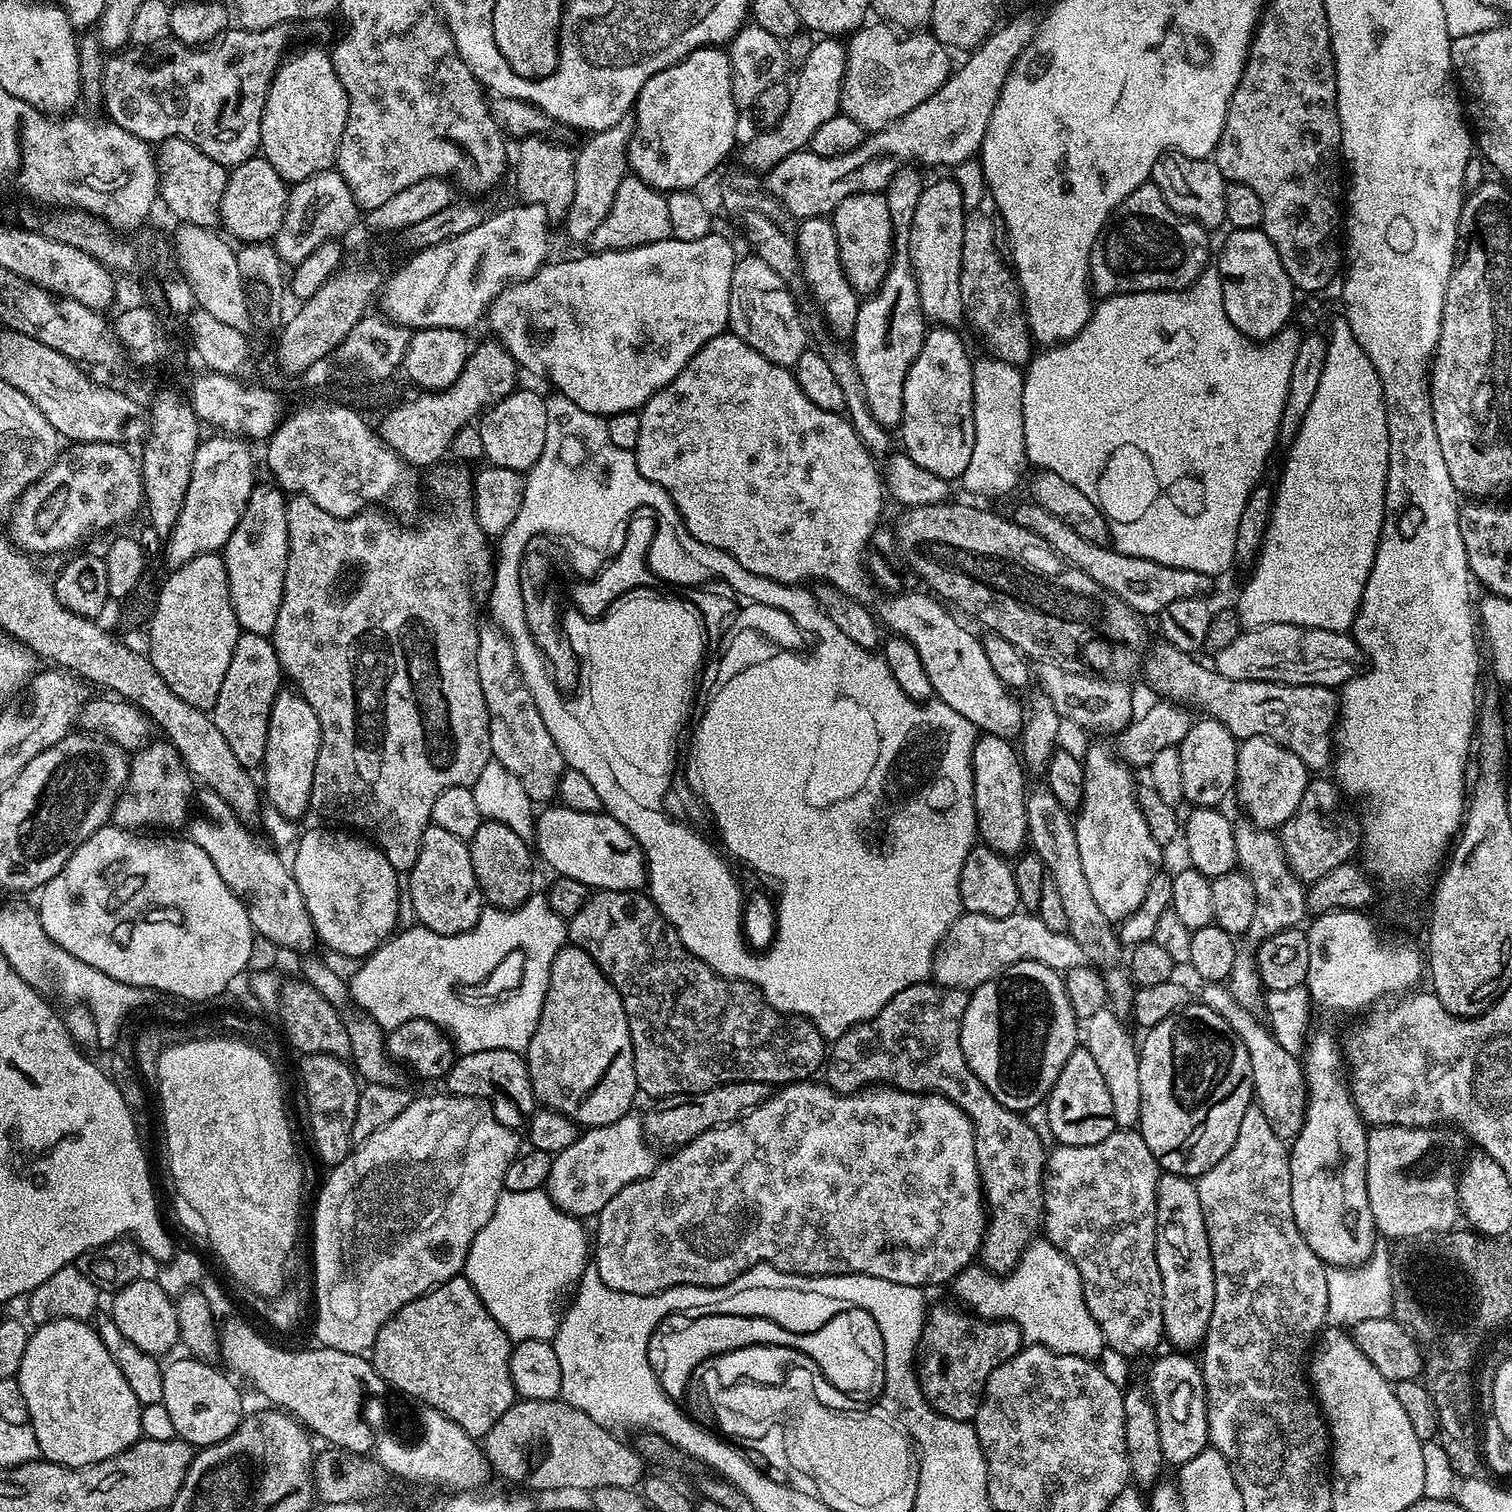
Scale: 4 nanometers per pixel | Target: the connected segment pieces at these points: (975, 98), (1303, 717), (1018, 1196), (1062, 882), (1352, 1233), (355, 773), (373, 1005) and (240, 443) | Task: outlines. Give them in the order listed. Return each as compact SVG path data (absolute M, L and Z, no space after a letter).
M989 36L977 48L973 48L965 60L968 61L961 68L959 65L949 75L947 82L933 96L926 98L926 102L910 110L910 114L888 124L881 132L871 133L858 146L858 150L850 150L850 154L838 154L838 158L822 158L822 154L801 150L782 158L782 162L778 162L766 174L768 193L793 218L828 216L840 201L842 195L840 184L845 184L848 187L845 189L849 193L883 193L891 185L888 183L895 178L896 171L903 164L964 164L971 156L973 159L979 153L982 142L986 138L990 114L994 112L1003 84L1000 80L992 80L992 39Z
M1163 642L1157 643L1156 656L1149 655L1145 657L1143 662L1143 676L1148 678L1148 684L1157 692L1157 697L1163 698L1165 701L1171 702L1183 702L1185 705L1193 706L1192 704L1197 704L1201 708L1203 715L1205 717L1220 720L1225 724L1230 730L1230 734L1235 736L1237 741L1249 740L1255 736L1264 736L1267 740L1272 740L1276 744L1281 744L1284 748L1291 750L1296 757L1303 762L1308 769L1313 773L1320 774L1324 767L1331 765L1334 760L1334 729L1338 723L1338 696L1333 689L1327 688L1326 686L1318 686L1317 684L1275 684L1274 682L1266 682L1265 680L1231 680L1226 678L1222 674L1216 672L1215 667L1209 666L1208 668L1204 664L1199 664L1196 661L1197 657L1195 655L1178 650L1172 644L1166 644Z
M925 982L906 986L874 1018L864 1020L848 1028L837 1040L831 1041L826 1056L828 1087L849 1096L869 1086L891 1086L903 1092L934 1092L954 1102L968 1115L976 1135L976 1165L980 1171L980 1182L984 1189L986 1205L986 1231L984 1243L978 1253L983 1267L993 1274L1007 1274L1020 1262L1024 1249L1037 1239L1044 1223L1044 1169L1046 1167L1046 1147L1040 1136L1027 1124L1018 1112L1009 1112L980 1079L970 1070L962 1054L960 1031L962 1018L966 1014L969 993L963 988L951 988L935 982Z
M1040 782L1037 788L1029 787L1026 795L1026 822L1028 823L1027 843L1031 851L1042 858L1044 869L1048 876L1054 878L1054 886L1058 886L1058 895L1062 897L1062 907L1066 909L1068 919L1068 935L1082 946L1084 957L1093 965L1103 966L1109 960L1110 963L1121 963L1122 945L1113 921L1102 914L1098 902L1094 902L1094 894L1090 891L1090 882L1086 882L1086 870L1082 870L1082 857L1078 855L1078 838L1076 837L1076 825L1074 816L1069 809L1054 798L1047 783Z
M1320 1032L1316 1037L1313 1035L1307 1041L1306 1051L1302 1056L1302 1065L1304 1070L1304 1080L1307 1084L1307 1107L1304 1109L1304 1119L1301 1130L1290 1144L1290 1186L1292 1187L1292 1205L1294 1206L1294 1222L1298 1222L1298 1230L1302 1234L1302 1238L1306 1238L1306 1242L1310 1246L1310 1250L1314 1250L1314 1254L1318 1254L1318 1258L1323 1260L1325 1265L1340 1265L1344 1268L1351 1268L1357 1265L1364 1265L1368 1261L1368 1257L1372 1253L1375 1246L1378 1233L1376 1231L1376 1223L1372 1217L1370 1210L1370 1198L1368 1197L1368 1134L1369 1129L1366 1127L1364 1119L1360 1116L1356 1104L1352 1101L1349 1081L1346 1079L1345 1073L1340 1073L1340 1064L1342 1068L1342 1048L1336 1040L1328 1032Z
M448 468L444 472L444 477L437 482L436 488L440 491L440 496L444 499L444 509L436 512L420 529L416 528L399 528L396 524L391 524L382 513L376 512L380 510L365 510L359 512L356 516L335 516L334 514L326 514L326 510L322 510L322 506L318 506L308 496L293 495L287 501L286 508L286 528L289 530L289 554L286 562L285 570L285 586L282 590L281 605L278 606L277 621L271 632L270 639L274 650L278 654L278 662L282 669L283 675L293 680L295 691L300 693L302 698L306 698L306 702L310 702L310 706L314 710L314 714L318 714L318 722L320 723L320 749L318 750L318 762L314 766L314 782L312 783L312 803L311 811L314 813L321 812L324 816L329 816L332 820L337 820L337 825L347 826L352 830L360 830L356 828L369 828L372 832L380 835L378 847L383 852L385 858L390 862L390 866L394 866L394 870L398 874L407 874L411 872L414 862L418 862L418 854L422 846L422 834L427 830L428 825L432 823L432 811L434 810L434 802L438 798L438 794L442 794L442 790L453 788L454 786L462 786L467 788L472 786L482 770L486 769L486 764L492 760L492 747L490 746L490 730L488 729L488 715L486 714L486 698L482 698L482 682L478 682L478 619L476 620L476 600L472 597L472 587L477 584L478 587L487 589L492 583L492 573L494 571L494 552L488 549L490 537L487 532L482 530L482 526L478 526L476 515L472 509L472 486L470 476L467 476L460 468Z
M533 894L524 903L516 908L503 909L491 906L485 907L480 913L478 922L470 930L462 934L450 934L443 936L434 930L423 926L415 926L397 931L395 935L384 941L380 947L375 948L370 955L363 957L359 961L360 969L350 976L350 1000L361 1013L370 1017L377 1023L381 1030L391 1030L402 1026L402 1022L410 1022L416 1018L416 1014L424 1012L424 986L426 980L442 980L442 982L452 982L452 980L476 980L484 976L488 969L508 952L508 948L516 948L516 944L521 944L528 949L528 973L524 975L524 998L528 1000L528 1028L524 1026L524 1034L530 1034L534 1038L534 1030L538 1026L538 1018L542 1014L542 1006L546 998L546 990L550 982L550 966L558 954L558 950L565 947L568 940L568 925L565 917L554 914L548 905L548 897L544 894Z
M231 434L212 435L216 436L199 441L181 513L171 534L163 541L165 569L181 568L190 558L207 552L219 553L238 526L247 500L258 483L256 460L248 449L249 441Z

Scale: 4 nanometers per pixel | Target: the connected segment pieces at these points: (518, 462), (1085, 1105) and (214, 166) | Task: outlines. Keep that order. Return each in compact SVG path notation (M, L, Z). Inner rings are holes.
M517 390L502 398L479 417L484 460L493 468L524 474L534 467L546 446L546 406L549 401L536 392Z
M1078 1046L1072 1051L1070 1058L1066 1058L1066 1066L1062 1066L1062 1074L1058 1074L1048 1094L1047 1108L1048 1128L1057 1145L1094 1146L1094 1142L1102 1142L1102 1138L1118 1128L1112 1116L1112 1102L1106 1081L1102 1078L1093 1055L1085 1046Z
M175 136L159 145L156 169L160 175L159 199L177 216L177 221L209 229L220 224L220 203L229 173L225 165L206 158L198 146Z

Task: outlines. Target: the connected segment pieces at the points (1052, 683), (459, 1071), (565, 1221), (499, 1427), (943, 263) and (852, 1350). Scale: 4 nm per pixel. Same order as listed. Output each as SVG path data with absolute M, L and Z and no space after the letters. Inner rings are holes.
M1044 662L1038 668L1039 687L1048 695L1056 713L1061 718L1073 720L1084 728L1093 728L1096 732L1111 732L1117 734L1123 731L1134 719L1132 712L1132 692L1125 681L1120 678L1109 678L1103 674L1089 674L1087 671L1067 672L1059 668L1059 663Z
M478 1050L457 1055L446 1077L447 1091L453 1096L474 1096L492 1109L502 1126L520 1130L538 1107L528 1073L527 1059L510 1050Z
M544 1190L501 1194L494 1214L472 1239L462 1273L502 1326L509 1340L530 1340L530 1304L538 1304L538 1288L548 1288L548 1270L558 1270L558 1244L582 1244L589 1233L577 1217L564 1212Z
M517 1399L508 1407L506 1414L494 1422L494 1426L482 1438L484 1458L491 1471L516 1484L525 1484L533 1488L533 1493L549 1489L561 1489L562 1486L576 1486L595 1490L602 1487L624 1487L635 1489L646 1475L645 1457L639 1451L634 1452L619 1440L615 1431L603 1428L590 1414L582 1414L574 1406L562 1399L522 1400Z
M936 180L919 189L918 206L910 226L910 262L918 286L920 308L925 317L963 317L962 286L962 226L966 215L964 192L952 180Z
M844 1310L844 1316L836 1316L828 1328L820 1328L816 1336L788 1336L784 1328L776 1328L770 1320L752 1320L749 1316L735 1316L728 1319L716 1317L716 1320L668 1320L660 1332L656 1332L656 1340L652 1340L652 1364L656 1364L656 1372L660 1380L664 1380L664 1388L672 1392L672 1396L680 1396L680 1388L688 1388L692 1384L690 1370L699 1366L700 1360L708 1359L709 1355L717 1351L718 1346L723 1345L727 1350L735 1350L738 1346L746 1346L750 1342L776 1342L776 1344L795 1344L804 1348L805 1352L840 1352L844 1360L836 1360L844 1372L836 1376L836 1368L832 1368L832 1384L841 1388L844 1396L850 1399L862 1398L871 1401L872 1395L877 1395L878 1388L873 1385L879 1375L872 1364L872 1360L860 1350L856 1338L854 1338L854 1320L864 1320L864 1312ZM724 1340L724 1344L722 1343ZM848 1364L852 1364L852 1376L848 1376Z

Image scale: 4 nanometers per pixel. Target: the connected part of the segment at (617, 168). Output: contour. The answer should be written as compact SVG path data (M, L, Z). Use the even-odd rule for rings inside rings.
M627 116L622 122L589 135L585 139L586 144L577 151L574 199L568 207L568 215L562 220L570 239L591 241L593 230L598 226L600 219L607 214L608 207L613 204L618 185L628 172L628 144L633 131L633 119Z

